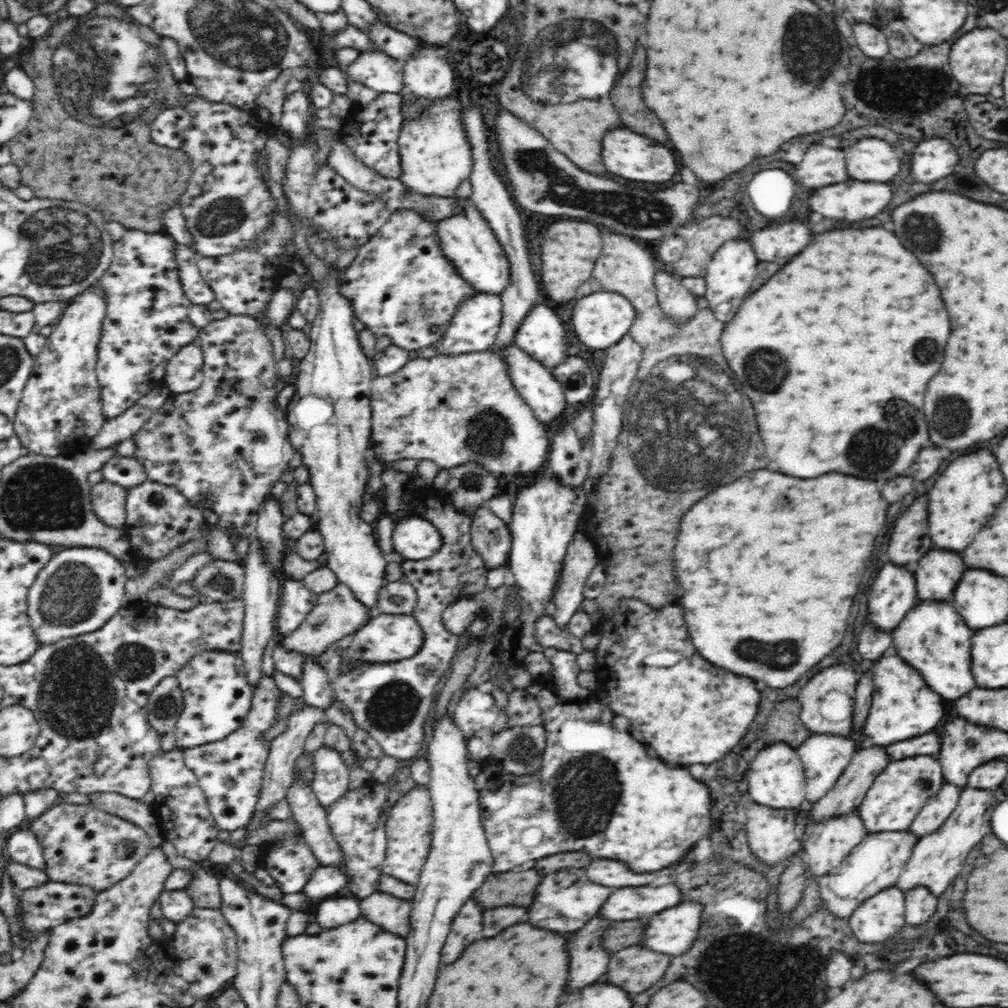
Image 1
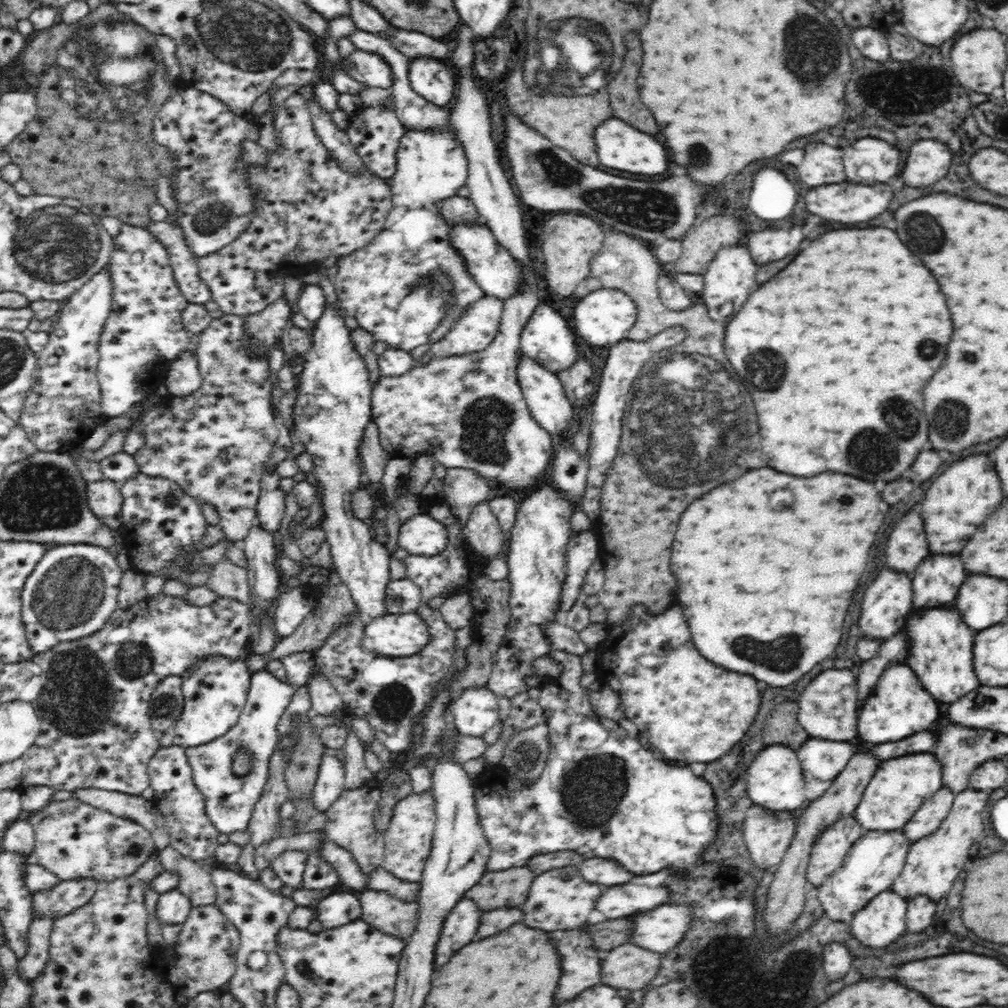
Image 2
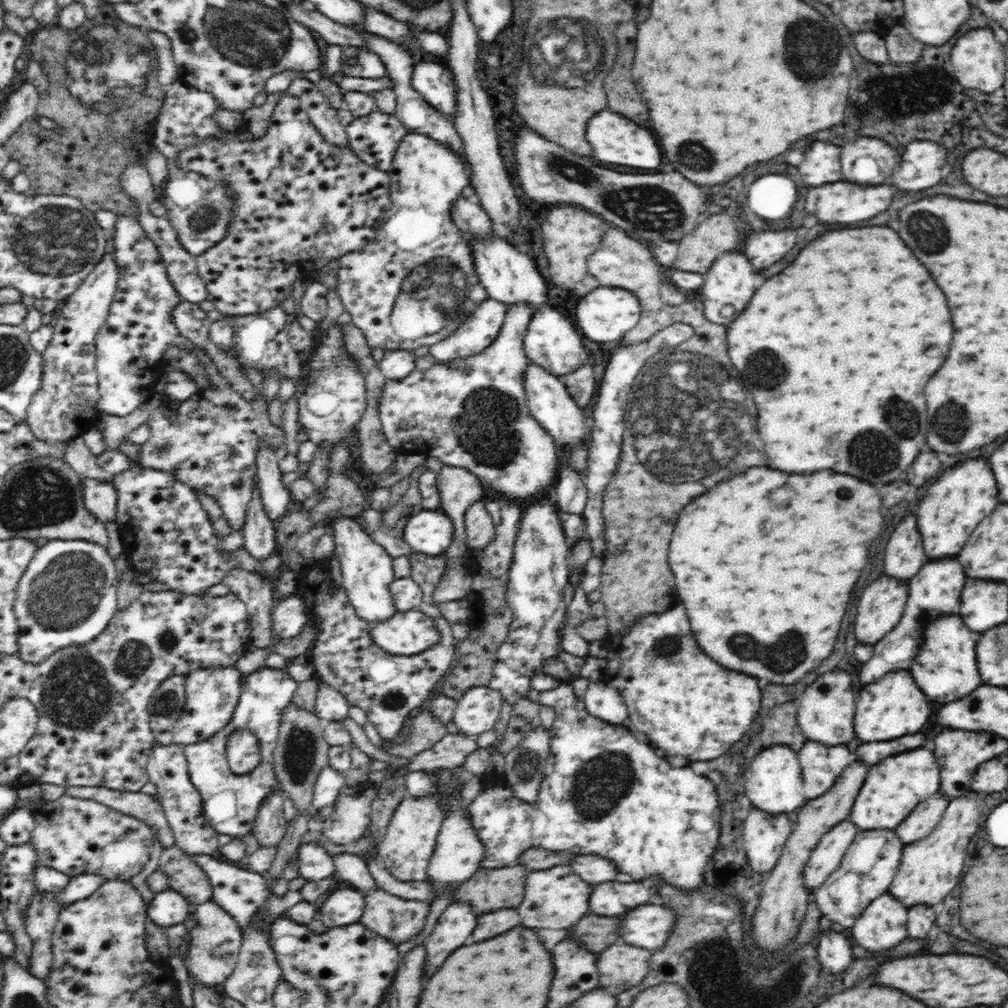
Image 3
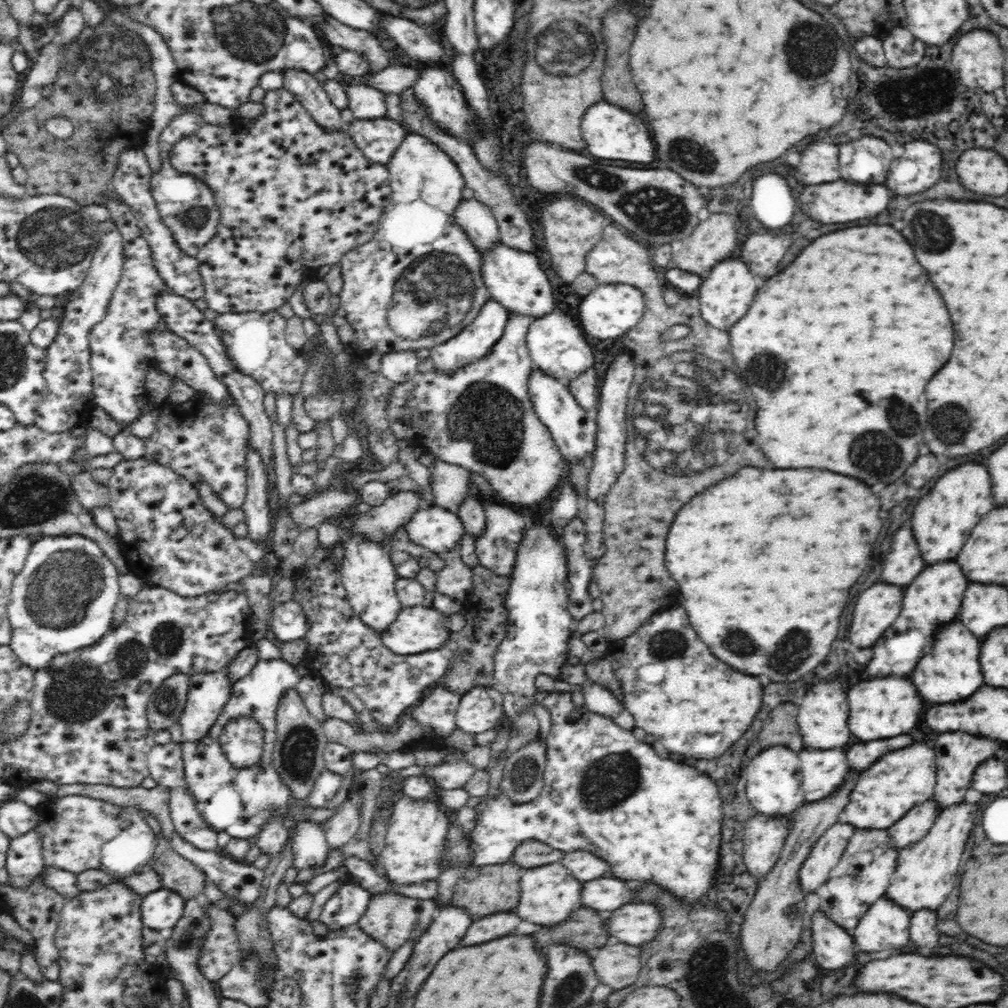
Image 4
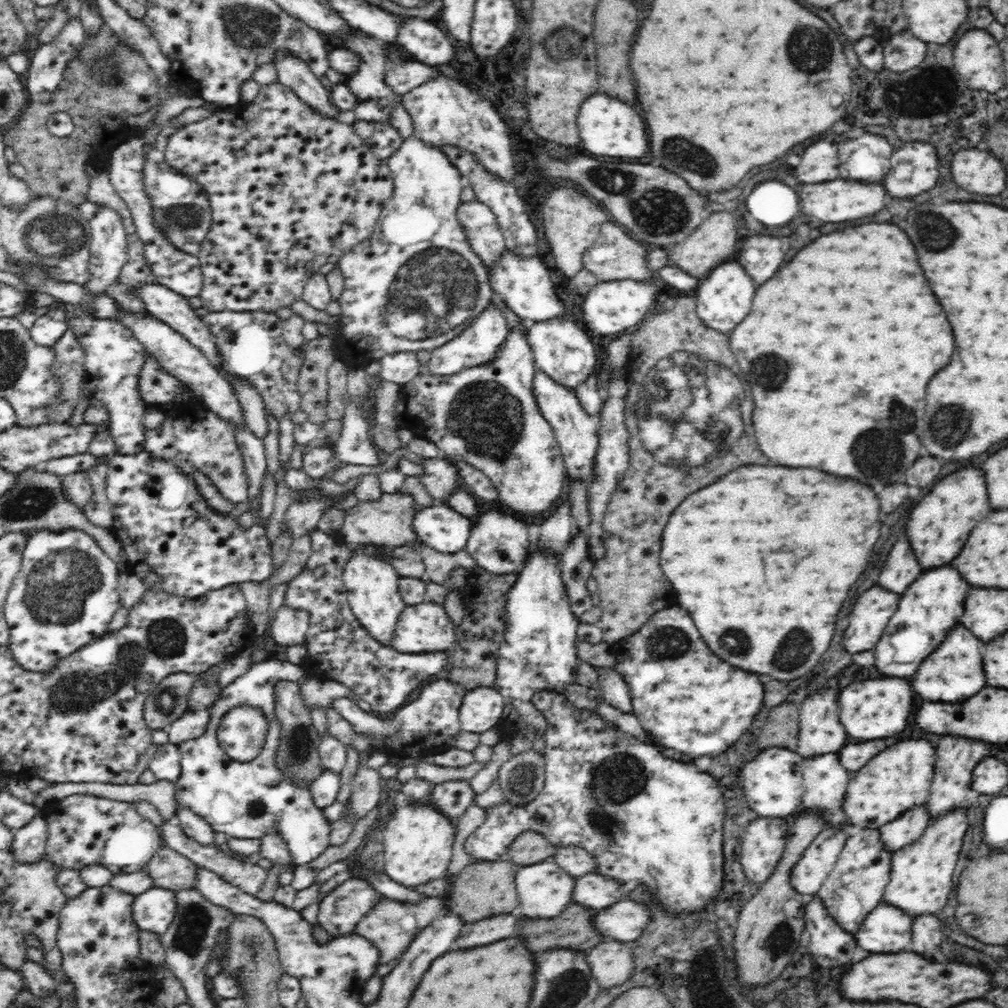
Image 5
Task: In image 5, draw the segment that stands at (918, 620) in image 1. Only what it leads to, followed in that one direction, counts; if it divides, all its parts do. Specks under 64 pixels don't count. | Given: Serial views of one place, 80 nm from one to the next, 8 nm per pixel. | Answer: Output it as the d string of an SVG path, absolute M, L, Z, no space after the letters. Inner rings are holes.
M956 626L944 638L944 642L920 664L918 672L912 676L914 690L930 702L958 702L974 696L986 686L986 676L982 670L982 642L968 632L964 626Z

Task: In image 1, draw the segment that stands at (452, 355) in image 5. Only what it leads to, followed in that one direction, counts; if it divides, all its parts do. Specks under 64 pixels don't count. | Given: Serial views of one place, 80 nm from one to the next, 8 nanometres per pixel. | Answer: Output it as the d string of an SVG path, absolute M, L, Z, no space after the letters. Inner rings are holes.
M476 293L475 295L462 300L456 314L447 324L444 334L433 344L437 354L465 355L488 350L494 344L502 320L501 297L492 293Z

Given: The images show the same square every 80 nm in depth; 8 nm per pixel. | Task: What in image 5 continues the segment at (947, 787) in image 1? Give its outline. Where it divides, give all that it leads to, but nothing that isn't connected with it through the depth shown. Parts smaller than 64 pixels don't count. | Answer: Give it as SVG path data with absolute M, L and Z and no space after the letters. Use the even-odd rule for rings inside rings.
M924 806L912 808L902 814L902 818L880 828L882 843L886 849L894 852L916 842L930 824L930 814Z

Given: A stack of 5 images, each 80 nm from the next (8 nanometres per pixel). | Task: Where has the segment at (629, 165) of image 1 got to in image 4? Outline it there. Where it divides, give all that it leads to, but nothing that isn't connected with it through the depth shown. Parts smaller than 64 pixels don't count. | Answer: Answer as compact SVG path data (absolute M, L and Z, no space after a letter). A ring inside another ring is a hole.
M604 100L598 101L586 110L581 120L581 135L586 142L586 150L592 156L606 160L624 160L634 164L650 164L654 160L654 142L644 122L632 116L628 110Z

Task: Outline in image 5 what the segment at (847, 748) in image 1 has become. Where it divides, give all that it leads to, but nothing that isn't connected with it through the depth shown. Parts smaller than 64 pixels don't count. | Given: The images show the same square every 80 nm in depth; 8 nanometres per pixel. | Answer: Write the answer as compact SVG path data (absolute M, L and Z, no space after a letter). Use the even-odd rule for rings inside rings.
M820 754L820 756L810 756L804 758L803 784L805 789L802 797L802 804L806 811L816 811L820 817L826 819L826 826L840 827L847 830L852 824L847 820L847 815L843 810L842 802L846 796L846 784L848 784L848 772L838 760L838 754Z

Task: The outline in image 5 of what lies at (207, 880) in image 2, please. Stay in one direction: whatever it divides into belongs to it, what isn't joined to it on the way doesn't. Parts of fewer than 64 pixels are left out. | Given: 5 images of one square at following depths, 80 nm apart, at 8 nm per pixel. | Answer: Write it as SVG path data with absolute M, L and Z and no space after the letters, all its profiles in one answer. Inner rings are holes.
M160 846L145 870L156 887L175 892L182 888L195 888L196 865L168 846Z

